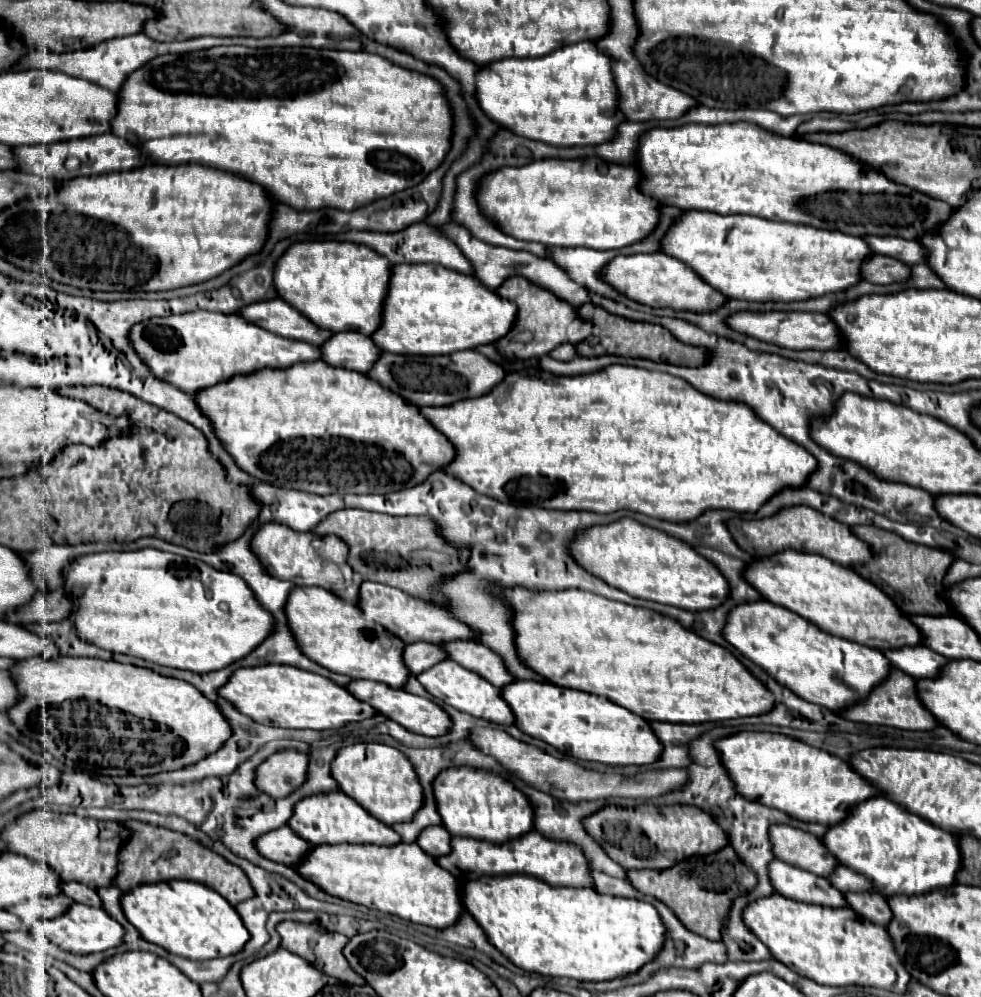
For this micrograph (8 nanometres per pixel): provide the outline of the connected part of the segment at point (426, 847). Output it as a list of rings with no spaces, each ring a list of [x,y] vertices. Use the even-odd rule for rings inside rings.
[[[442,825],[426,827],[426,829],[418,835],[416,845],[422,847],[422,851],[426,851],[430,857],[446,855],[446,853],[450,853],[450,833],[448,833],[446,827],[442,827]]]

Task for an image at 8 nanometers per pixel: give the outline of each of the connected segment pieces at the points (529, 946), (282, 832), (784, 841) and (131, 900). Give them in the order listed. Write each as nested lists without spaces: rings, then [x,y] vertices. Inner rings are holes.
[[[494,875],[468,881],[462,887],[462,905],[466,913],[484,929],[492,943],[516,967],[550,977],[570,977],[578,981],[606,981],[634,973],[652,961],[664,941],[664,925],[650,903],[596,893],[594,889],[550,887],[530,875]]]
[[[284,825],[280,829],[262,833],[254,841],[254,847],[260,851],[262,857],[294,867],[294,863],[298,863],[302,859],[302,855],[312,847],[312,843],[306,843],[304,839],[294,835],[290,831],[290,827]]]
[[[774,825],[770,829],[770,845],[774,847],[774,857],[814,875],[826,877],[838,865],[818,837],[790,825]]]
[[[172,879],[166,883],[146,883],[134,887],[134,891],[126,891],[120,905],[126,919],[138,929],[142,939],[186,959],[206,961],[234,955],[242,951],[250,939],[236,909],[214,889],[196,881]]]

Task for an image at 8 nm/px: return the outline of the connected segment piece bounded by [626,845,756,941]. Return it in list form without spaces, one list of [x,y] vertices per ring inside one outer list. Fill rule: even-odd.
[[[730,845],[706,857],[684,859],[682,863],[676,863],[674,867],[662,871],[626,871],[626,879],[640,893],[662,899],[662,903],[666,903],[670,911],[678,915],[678,919],[688,931],[694,931],[710,941],[720,941],[720,927],[724,923],[732,899],[756,887],[756,875],[744,863],[740,863]]]

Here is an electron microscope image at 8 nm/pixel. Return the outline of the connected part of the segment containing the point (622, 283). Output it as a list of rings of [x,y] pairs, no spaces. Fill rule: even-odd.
[[[662,253],[650,255],[620,255],[614,257],[600,269],[600,279],[612,285],[618,293],[626,295],[632,301],[652,305],[652,307],[672,307],[672,309],[688,309],[688,311],[712,311],[726,301],[726,297],[706,285],[690,267]]]

